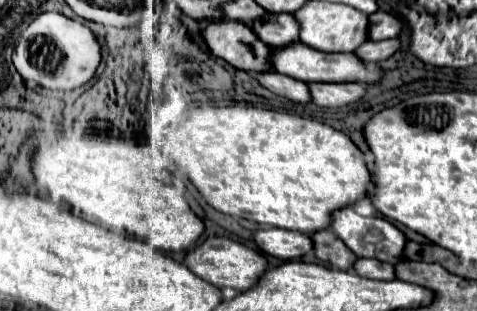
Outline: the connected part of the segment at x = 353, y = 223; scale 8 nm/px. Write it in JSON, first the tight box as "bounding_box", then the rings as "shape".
{"bounding_box":[332,207,406,263],"shape":[[[352,207],[340,209],[334,213],[334,223],[332,231],[358,255],[358,257],[372,257],[388,263],[398,263],[402,261],[402,251],[406,245],[406,235],[388,219],[384,217],[364,217],[358,215]]]}

